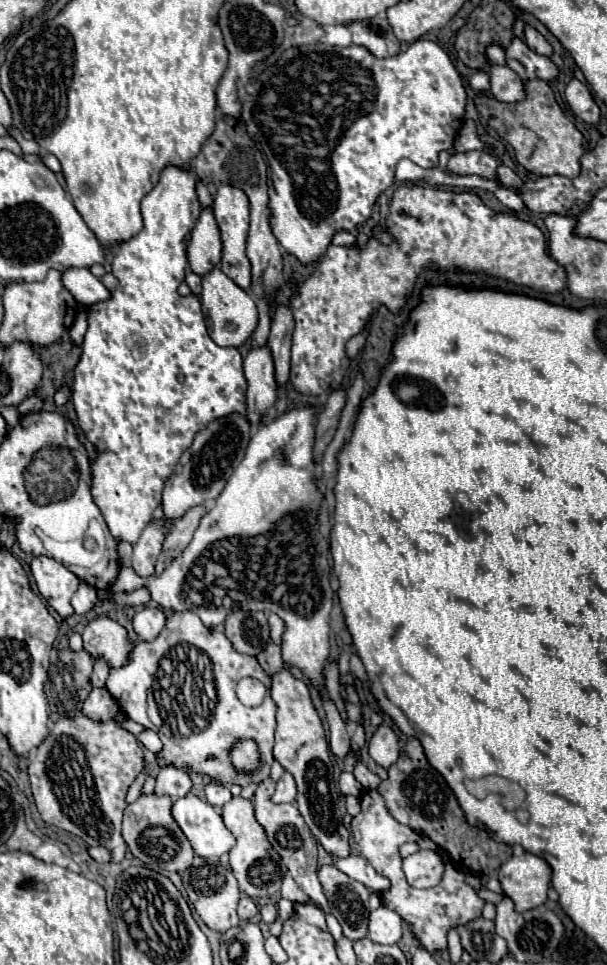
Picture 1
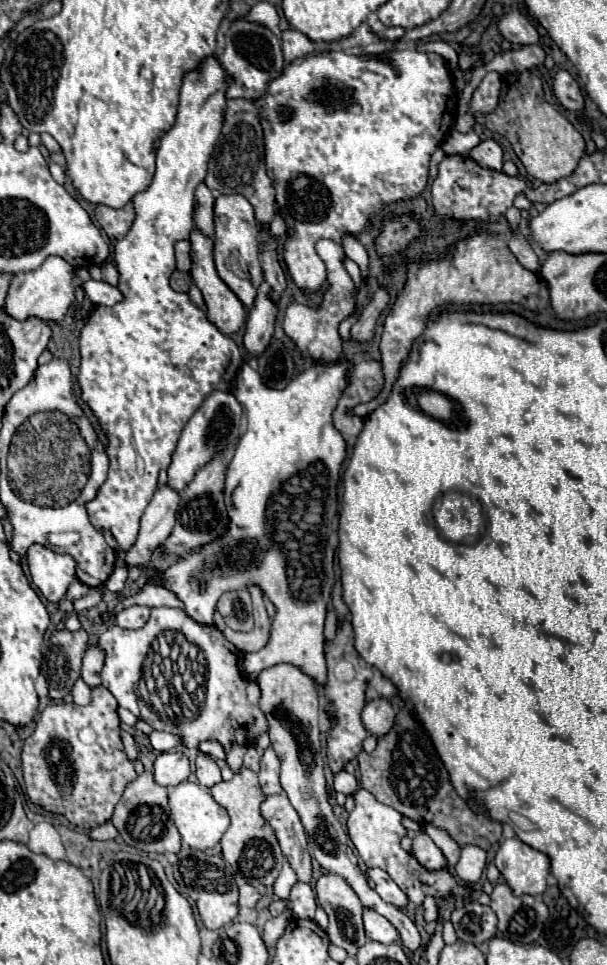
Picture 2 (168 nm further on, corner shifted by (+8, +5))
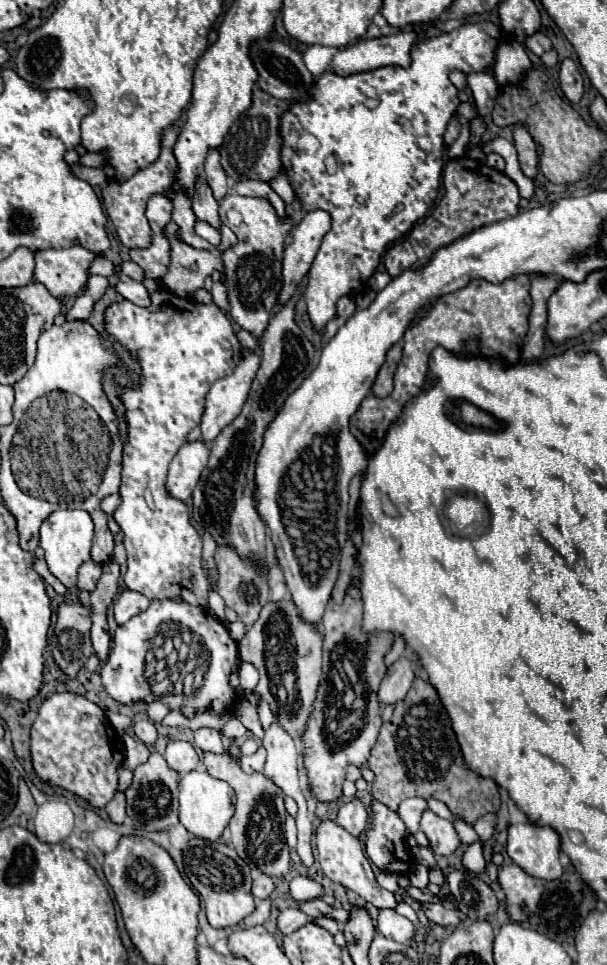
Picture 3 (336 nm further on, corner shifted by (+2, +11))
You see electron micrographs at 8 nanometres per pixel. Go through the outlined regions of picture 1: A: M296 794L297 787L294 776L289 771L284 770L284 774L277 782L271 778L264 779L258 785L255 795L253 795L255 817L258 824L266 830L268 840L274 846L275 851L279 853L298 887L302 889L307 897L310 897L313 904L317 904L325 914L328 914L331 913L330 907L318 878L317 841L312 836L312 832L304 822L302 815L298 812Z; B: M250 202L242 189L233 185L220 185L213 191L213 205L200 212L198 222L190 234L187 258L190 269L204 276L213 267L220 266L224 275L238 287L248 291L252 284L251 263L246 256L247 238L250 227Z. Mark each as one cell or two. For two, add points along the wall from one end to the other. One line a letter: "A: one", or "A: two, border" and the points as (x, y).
A: two, border (275, 782), (274, 790), (269, 798), (277, 803), (292, 802), (296, 804)
B: two, border (211, 205), (222, 245), (219, 265)

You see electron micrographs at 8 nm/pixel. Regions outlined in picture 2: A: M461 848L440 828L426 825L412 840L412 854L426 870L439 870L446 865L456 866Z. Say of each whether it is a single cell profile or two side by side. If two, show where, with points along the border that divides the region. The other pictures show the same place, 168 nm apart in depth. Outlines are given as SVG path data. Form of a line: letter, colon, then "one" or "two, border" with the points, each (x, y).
A: two, border (422, 832), (440, 850), (447, 864)

